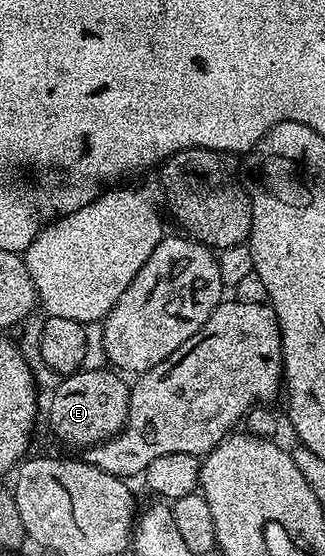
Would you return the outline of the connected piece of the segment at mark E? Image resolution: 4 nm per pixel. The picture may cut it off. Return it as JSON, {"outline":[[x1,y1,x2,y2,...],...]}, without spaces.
{"outline":[[83,368,74,374,65,375,53,387,50,398,50,426,62,442,70,446,89,448,98,446,110,438,116,438,126,427,130,386,121,373,113,369,90,370]]}

